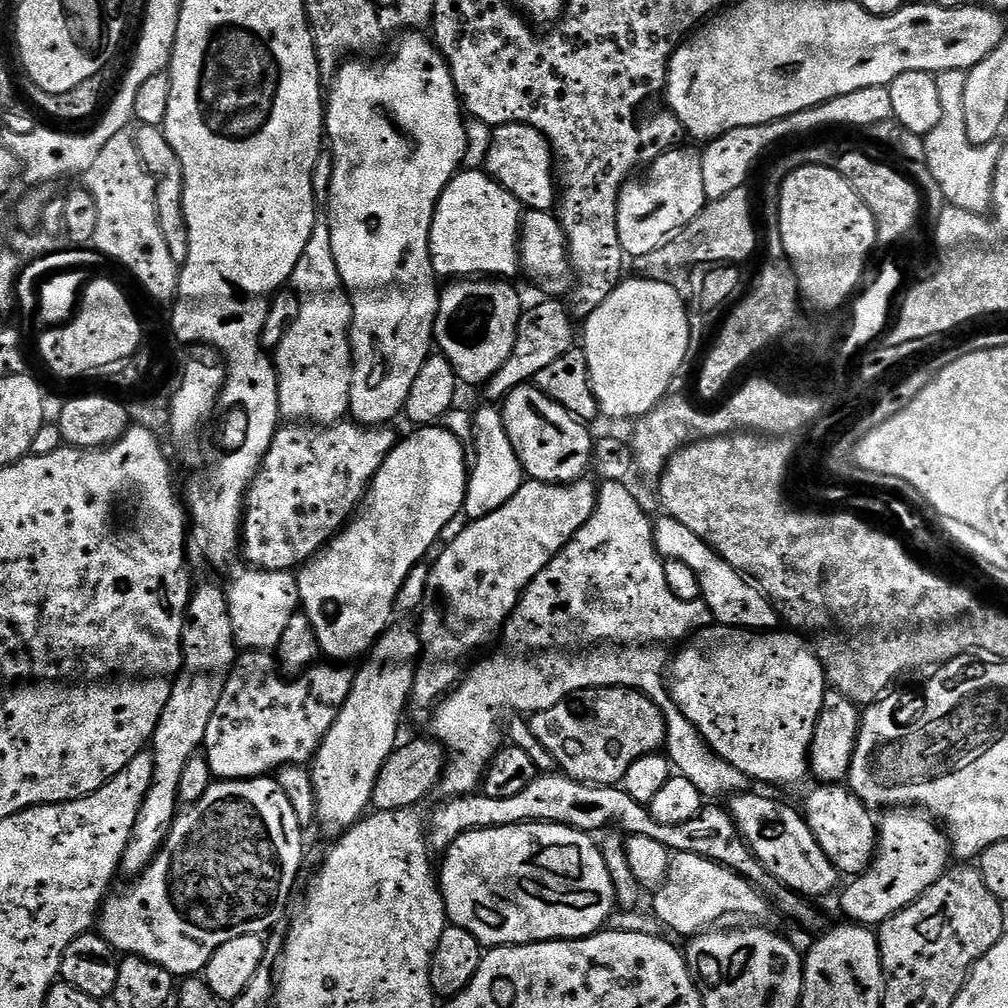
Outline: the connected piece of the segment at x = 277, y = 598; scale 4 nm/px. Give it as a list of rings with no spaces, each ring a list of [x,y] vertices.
[[[247,570],[227,589],[228,613],[234,638],[241,649],[249,652],[272,652],[282,642],[282,633],[290,618],[298,615],[300,591],[291,571]]]

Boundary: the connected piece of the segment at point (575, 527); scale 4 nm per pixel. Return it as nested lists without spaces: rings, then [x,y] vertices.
[[[588,478],[575,480],[572,484],[547,484],[541,480],[525,479],[518,494],[514,494],[506,506],[498,506],[498,510],[494,510],[494,514],[486,514],[486,518],[465,523],[465,528],[444,549],[439,549],[440,557],[431,561],[428,569],[424,603],[418,612],[421,654],[410,697],[413,709],[416,707],[425,713],[435,709],[438,701],[460,683],[476,648],[503,633],[504,625],[512,617],[512,611],[518,606],[532,579],[542,574],[548,563],[571,542],[574,534],[590,522],[596,512],[597,495],[597,485],[592,485]]]

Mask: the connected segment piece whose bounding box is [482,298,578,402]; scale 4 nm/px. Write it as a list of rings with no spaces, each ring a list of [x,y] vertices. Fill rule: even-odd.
[[[556,298],[541,299],[541,304],[536,304],[532,309],[525,311],[520,318],[520,329],[516,332],[516,341],[514,342],[514,350],[510,354],[510,358],[506,358],[506,362],[502,362],[502,370],[498,370],[498,374],[494,374],[489,378],[488,383],[483,385],[485,401],[502,402],[516,388],[520,388],[523,384],[535,381],[538,370],[543,370],[545,366],[550,366],[550,362],[554,362],[554,358],[562,358],[562,354],[566,354],[574,347],[575,338],[578,332],[572,329],[572,320],[574,316],[571,311],[568,312],[563,308],[561,301]]]

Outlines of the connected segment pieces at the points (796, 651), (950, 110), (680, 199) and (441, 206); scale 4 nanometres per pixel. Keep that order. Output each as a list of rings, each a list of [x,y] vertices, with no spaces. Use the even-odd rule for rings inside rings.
[[[705,626],[695,633],[690,642],[685,643],[670,660],[670,691],[672,700],[680,708],[680,713],[700,731],[708,747],[720,755],[727,764],[746,774],[749,781],[761,780],[764,784],[796,784],[804,775],[806,777],[809,775],[809,753],[826,691],[824,668],[820,665],[819,655],[810,647],[809,641],[795,631],[780,631],[772,630],[767,634],[761,634],[746,628]]]
[[[956,71],[940,72],[935,77],[942,118],[934,130],[924,137],[924,166],[951,207],[968,210],[976,215],[987,215],[992,207],[993,174],[1004,147],[1003,141],[996,139],[988,145],[972,145],[966,128],[956,124]]]
[[[677,146],[647,165],[641,180],[629,179],[618,198],[618,242],[622,242],[625,257],[635,258],[642,254],[650,254],[650,250],[658,250],[665,242],[671,240],[704,209],[709,198],[706,186],[702,186],[702,155],[699,151],[687,152],[683,146]]]
[[[461,170],[442,190],[430,226],[430,258],[437,277],[512,278],[520,266],[522,205],[484,170]]]

